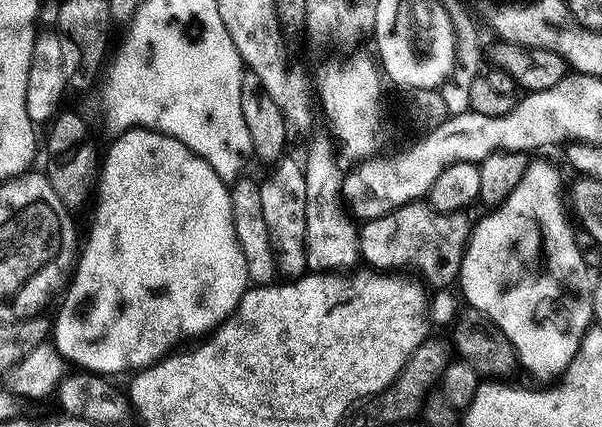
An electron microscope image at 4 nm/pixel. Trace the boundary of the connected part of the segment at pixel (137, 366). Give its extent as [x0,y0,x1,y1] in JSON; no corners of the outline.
[51,127,250,377]

